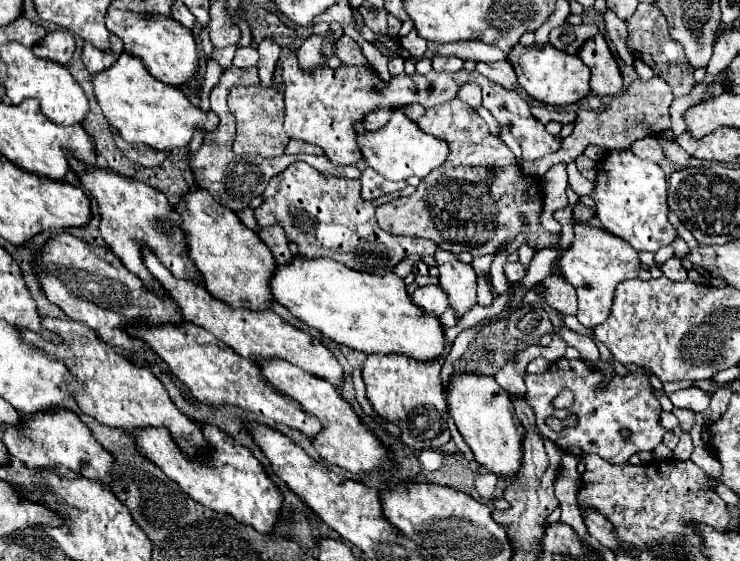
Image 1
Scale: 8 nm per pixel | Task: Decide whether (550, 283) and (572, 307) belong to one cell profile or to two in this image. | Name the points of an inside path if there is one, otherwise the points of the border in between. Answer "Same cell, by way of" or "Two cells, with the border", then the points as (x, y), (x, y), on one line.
Same cell, by way of (567, 291)

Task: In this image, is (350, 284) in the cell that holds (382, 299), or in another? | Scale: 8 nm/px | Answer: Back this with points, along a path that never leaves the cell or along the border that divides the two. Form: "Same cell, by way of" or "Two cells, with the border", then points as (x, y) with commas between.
Same cell, by way of (363, 299)

